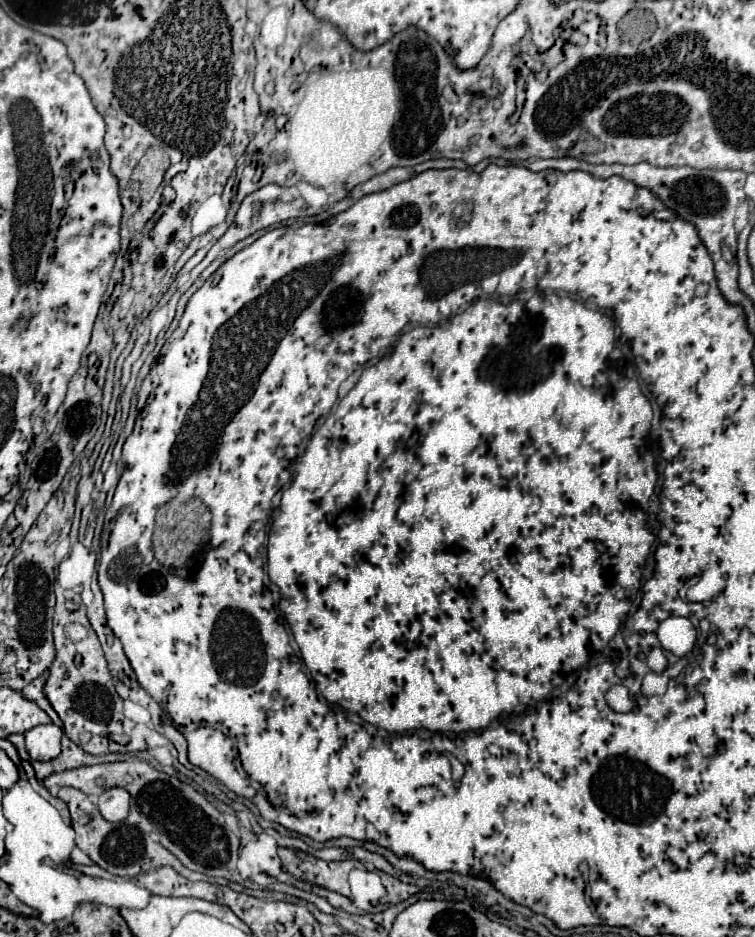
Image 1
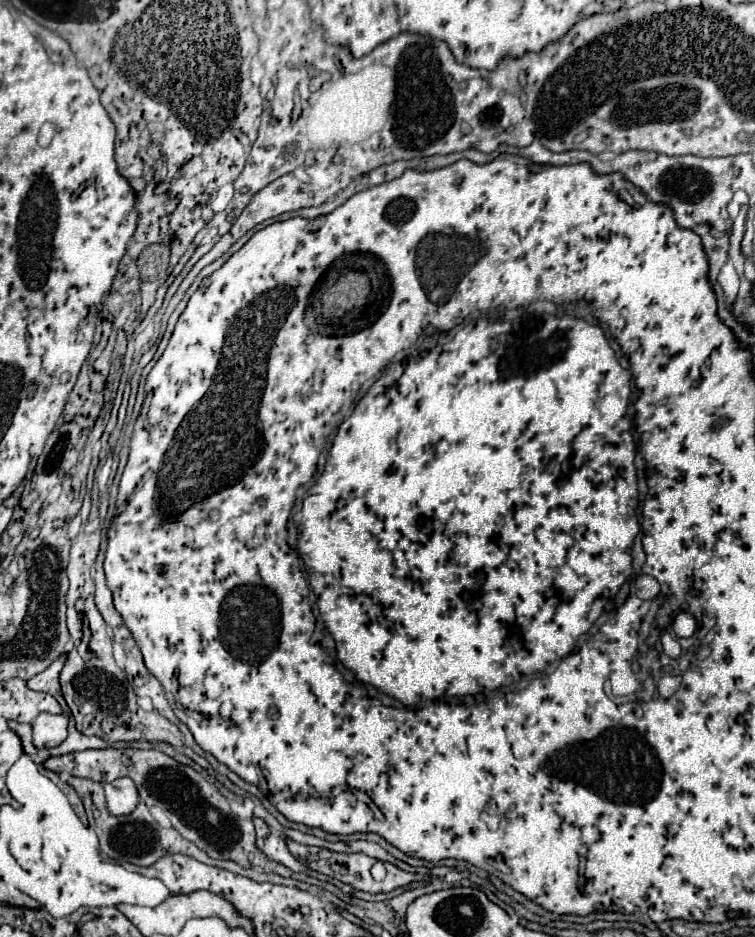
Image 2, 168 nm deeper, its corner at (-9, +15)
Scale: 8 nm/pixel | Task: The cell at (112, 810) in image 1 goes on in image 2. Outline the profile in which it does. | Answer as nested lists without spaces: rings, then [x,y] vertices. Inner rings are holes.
[[[127,776],[117,778],[105,784],[105,798],[107,808],[113,812],[113,816],[127,816],[137,806],[137,788]]]

